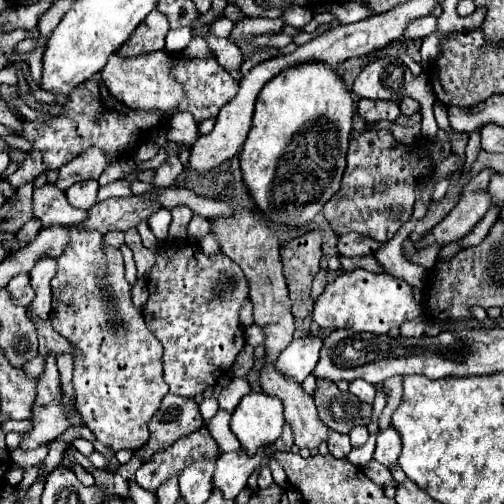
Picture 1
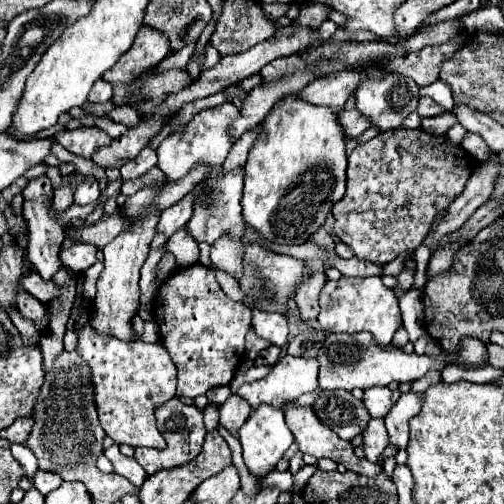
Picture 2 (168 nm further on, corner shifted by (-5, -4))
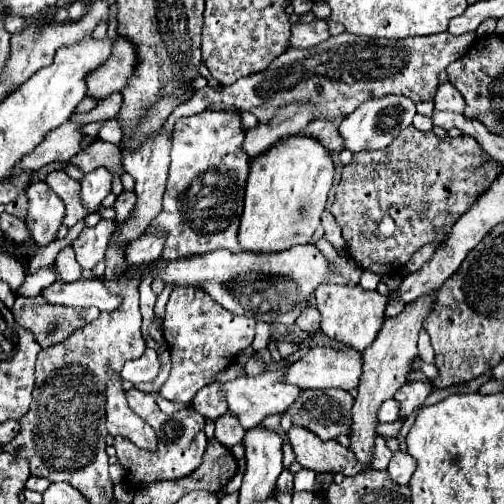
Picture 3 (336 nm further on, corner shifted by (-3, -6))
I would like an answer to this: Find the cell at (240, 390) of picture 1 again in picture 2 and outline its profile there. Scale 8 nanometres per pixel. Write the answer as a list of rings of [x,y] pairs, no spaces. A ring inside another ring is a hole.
[[[231,394],[227,402],[223,402],[219,406],[219,424],[231,432],[239,430],[243,426],[243,422],[249,418],[251,414],[251,408],[249,408],[249,402],[247,400],[241,400],[241,396],[237,394]]]

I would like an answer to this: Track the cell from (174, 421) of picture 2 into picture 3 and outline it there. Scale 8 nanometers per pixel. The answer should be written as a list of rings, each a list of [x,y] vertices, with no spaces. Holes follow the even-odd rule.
[[[131,388],[127,392],[127,404],[137,416],[141,416],[155,430],[155,434],[159,438],[159,446],[157,446],[155,452],[141,450],[123,436],[115,438],[113,446],[117,450],[119,464],[125,470],[125,482],[129,484],[129,488],[141,488],[141,486],[147,486],[147,484],[159,482],[159,480],[185,478],[199,468],[199,464],[203,462],[205,448],[207,448],[207,438],[205,438],[205,432],[203,432],[205,418],[199,412],[195,412],[193,408],[183,408],[183,410],[175,412],[173,416],[167,416],[159,410],[153,394],[139,392],[135,388]]]

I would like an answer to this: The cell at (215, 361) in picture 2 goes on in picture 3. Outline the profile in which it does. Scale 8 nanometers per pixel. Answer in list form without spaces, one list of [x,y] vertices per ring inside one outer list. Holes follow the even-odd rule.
[[[175,286],[171,290],[163,324],[173,366],[167,382],[159,390],[159,396],[179,404],[189,404],[203,386],[215,380],[217,372],[225,370],[235,360],[239,350],[251,346],[255,336],[255,318],[231,314],[209,298],[209,294],[189,286]]]

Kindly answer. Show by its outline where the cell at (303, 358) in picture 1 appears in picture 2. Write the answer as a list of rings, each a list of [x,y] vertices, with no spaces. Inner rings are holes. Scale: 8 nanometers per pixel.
[[[285,354],[277,360],[273,370],[251,384],[239,388],[239,396],[245,398],[251,408],[259,404],[273,404],[281,408],[285,402],[297,400],[301,394],[317,388],[317,358]]]

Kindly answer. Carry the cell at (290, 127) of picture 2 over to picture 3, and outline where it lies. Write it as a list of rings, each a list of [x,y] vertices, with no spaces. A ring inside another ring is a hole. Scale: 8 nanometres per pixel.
[[[289,136],[277,142],[271,150],[251,160],[251,172],[245,190],[245,208],[239,226],[239,246],[245,252],[283,252],[297,244],[307,244],[321,222],[327,196],[333,184],[333,160],[323,144],[309,136]]]

